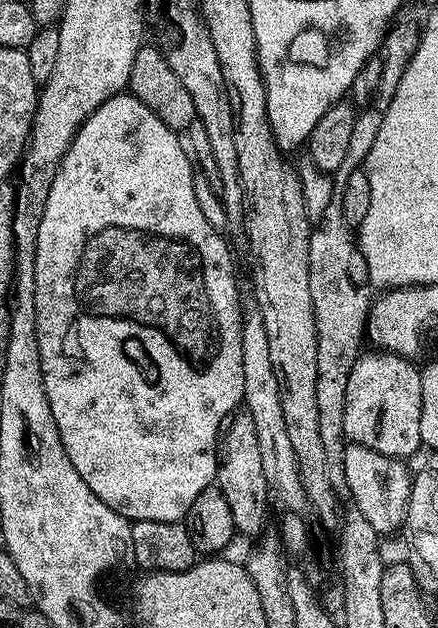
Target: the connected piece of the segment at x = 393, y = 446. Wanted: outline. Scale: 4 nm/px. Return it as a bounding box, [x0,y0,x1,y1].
[344,349,422,457]

